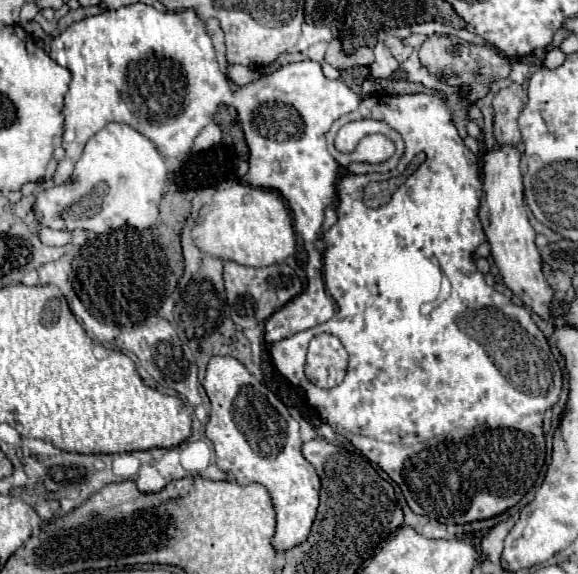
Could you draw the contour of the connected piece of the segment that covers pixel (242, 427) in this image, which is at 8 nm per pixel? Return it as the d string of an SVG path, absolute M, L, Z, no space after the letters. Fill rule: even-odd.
M232 356L210 358L204 390L212 404L206 436L214 444L218 468L232 472L238 484L260 482L268 488L278 520L272 542L276 550L288 550L304 542L316 518L320 478L302 456L298 422L290 416L284 402Z

